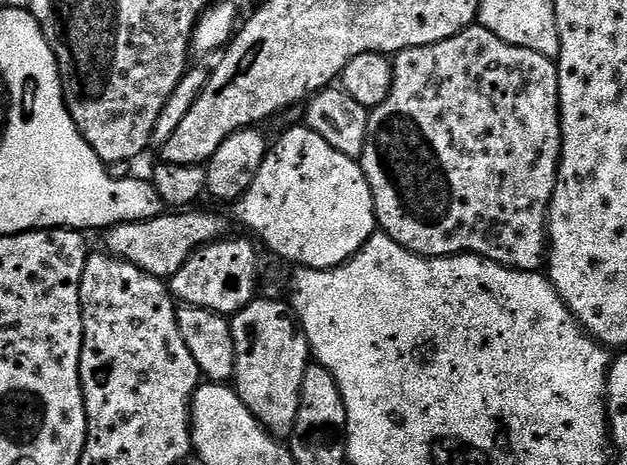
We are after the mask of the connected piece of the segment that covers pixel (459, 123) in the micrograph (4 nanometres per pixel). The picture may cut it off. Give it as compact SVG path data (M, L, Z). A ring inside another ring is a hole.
M475 24L448 40L403 50L393 59L393 64L394 87L384 104L370 110L366 147L360 159L372 192L374 216L381 233L424 258L448 258L455 254L472 253L512 270L541 271L548 262L550 201L558 183L558 165L562 159L561 98L555 59L540 56L540 52L532 52L532 48L508 44L500 40L500 36L488 32L488 28Z

